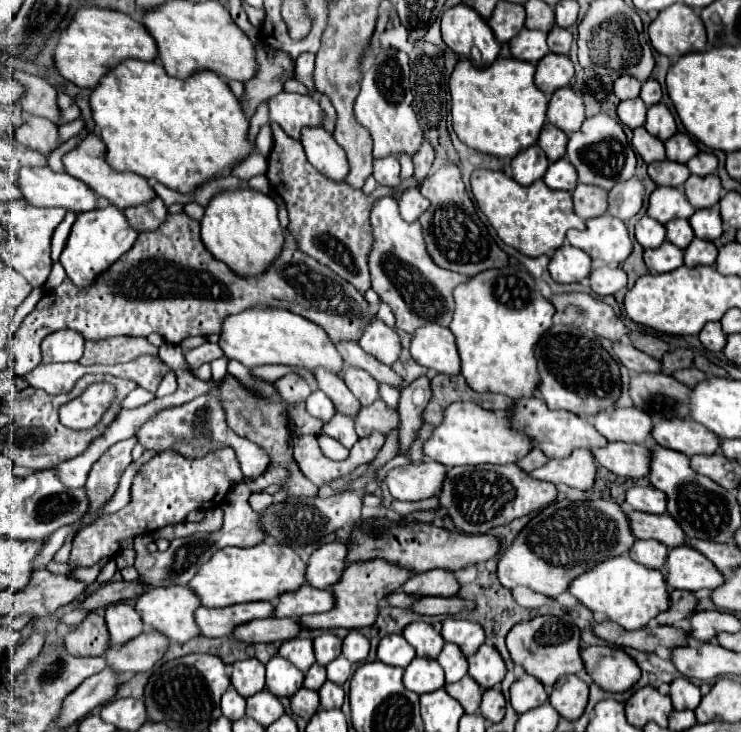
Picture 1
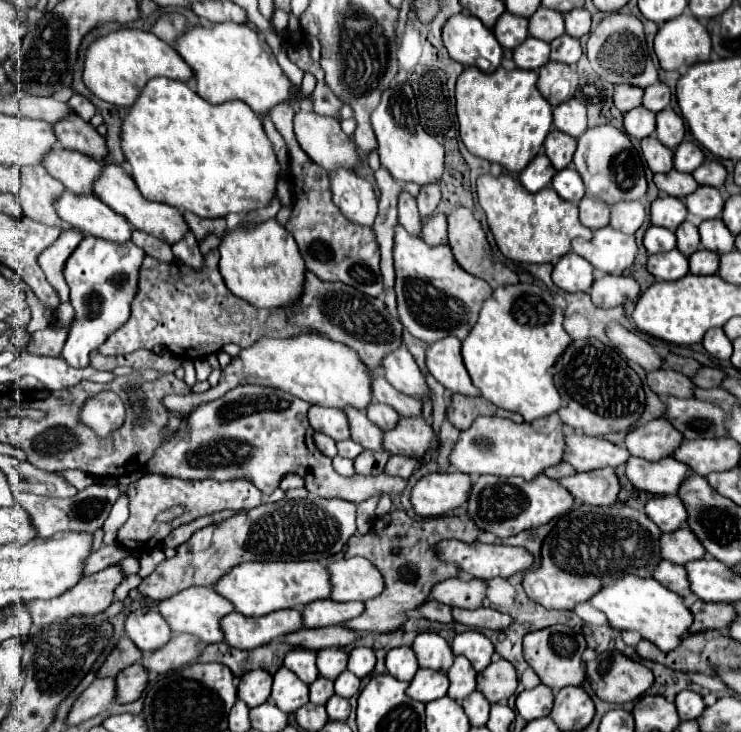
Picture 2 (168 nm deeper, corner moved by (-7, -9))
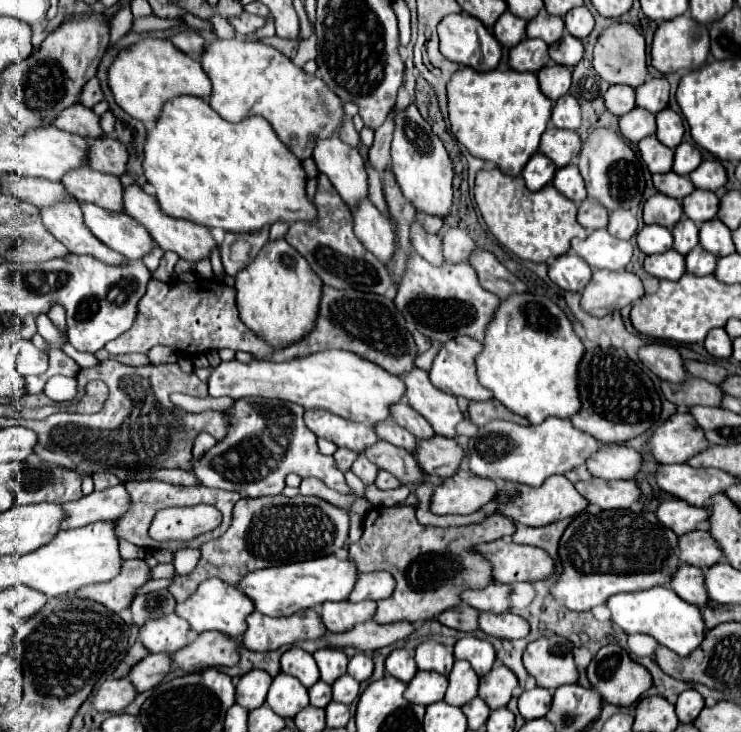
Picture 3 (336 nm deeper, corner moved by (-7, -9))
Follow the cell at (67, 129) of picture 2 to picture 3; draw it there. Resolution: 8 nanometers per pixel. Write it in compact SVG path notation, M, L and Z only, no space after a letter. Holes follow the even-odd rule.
M97 137L91 145L89 145L89 155L87 155L87 163L91 169L97 171L105 171L111 175L123 175L125 173L125 165L127 165L129 153L125 149L125 145L117 139L111 137Z

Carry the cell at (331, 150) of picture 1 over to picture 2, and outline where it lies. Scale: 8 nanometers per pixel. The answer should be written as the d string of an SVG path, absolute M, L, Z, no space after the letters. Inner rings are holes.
M335 171L329 175L333 201L341 213L363 227L373 227L377 217L377 197L373 185L353 171Z

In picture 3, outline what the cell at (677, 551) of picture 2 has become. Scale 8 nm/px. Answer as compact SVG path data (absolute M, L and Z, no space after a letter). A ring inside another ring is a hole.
M691 531L679 537L679 561L695 567L711 567L723 559L721 549L709 535L709 531Z

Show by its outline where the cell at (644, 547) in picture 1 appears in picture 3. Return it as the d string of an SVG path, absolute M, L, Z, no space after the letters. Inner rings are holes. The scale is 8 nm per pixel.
M679 565L675 575L671 577L669 587L687 603L701 605L707 603L709 597L705 595L705 583L701 583L701 575L705 575L703 569L693 565Z

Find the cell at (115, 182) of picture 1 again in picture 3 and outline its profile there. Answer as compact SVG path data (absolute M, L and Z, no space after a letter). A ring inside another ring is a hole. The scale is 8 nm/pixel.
M129 185L129 187L123 189L123 211L129 217L133 217L135 221L139 221L149 231L153 241L157 241L157 245L161 249L175 251L175 253L179 253L181 259L187 259L191 263L197 263L199 259L209 257L211 249L215 247L215 239L211 237L207 227L191 223L191 221L185 221L185 219L173 219L173 217L165 215L163 211L159 211L157 201L153 199L153 195L145 193L139 185Z

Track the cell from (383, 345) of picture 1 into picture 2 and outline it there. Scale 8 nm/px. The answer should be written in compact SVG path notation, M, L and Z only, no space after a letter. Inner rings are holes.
M403 345L383 359L383 377L401 393L423 399L431 397L431 391L425 383L423 373L419 371L413 355Z

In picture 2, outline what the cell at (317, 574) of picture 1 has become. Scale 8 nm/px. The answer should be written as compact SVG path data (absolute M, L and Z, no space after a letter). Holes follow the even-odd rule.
M363 557L341 559L329 565L333 601L367 601L385 589L383 575Z

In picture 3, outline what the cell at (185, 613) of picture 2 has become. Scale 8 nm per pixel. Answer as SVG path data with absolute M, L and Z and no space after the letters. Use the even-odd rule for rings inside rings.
M209 579L197 587L193 595L189 595L183 603L177 603L175 613L183 617L189 625L191 631L203 633L203 631L219 631L223 635L229 635L231 639L237 639L245 631L245 617L253 611L253 603L241 595L233 585L221 583L221 579Z

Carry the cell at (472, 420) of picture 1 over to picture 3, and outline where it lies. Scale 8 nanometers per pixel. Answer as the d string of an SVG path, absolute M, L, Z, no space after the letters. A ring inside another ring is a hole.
M549 417L541 425L527 427L495 419L479 427L479 433L469 439L469 471L479 477L499 477L537 487L555 473L565 473L583 465L585 459L597 449L599 441L575 429L569 419Z

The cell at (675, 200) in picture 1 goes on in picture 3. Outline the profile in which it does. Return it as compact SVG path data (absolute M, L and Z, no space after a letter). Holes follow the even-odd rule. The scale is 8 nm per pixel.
M657 193L645 201L643 219L647 225L661 225L673 229L683 215L683 207L677 199L671 199L663 193Z

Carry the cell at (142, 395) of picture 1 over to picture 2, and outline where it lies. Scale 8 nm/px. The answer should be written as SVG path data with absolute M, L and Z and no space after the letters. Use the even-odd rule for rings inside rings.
M303 333L295 339L259 339L253 347L241 349L237 357L223 369L219 385L211 387L205 393L189 393L189 395L169 395L165 397L165 407L169 411L185 411L185 419L189 411L205 401L217 399L223 393L231 391L239 385L263 385L263 387L277 387L289 391L291 395L311 403L311 405L325 405L325 407L353 407L363 411L371 401L371 375L369 367L357 359L357 353L337 341L325 339L317 333Z

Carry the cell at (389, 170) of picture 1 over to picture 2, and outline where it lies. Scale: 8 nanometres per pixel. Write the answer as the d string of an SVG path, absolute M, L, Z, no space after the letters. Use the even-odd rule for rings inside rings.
M409 193L399 195L399 225L409 231L409 235L421 237L421 215L417 211L417 203Z

